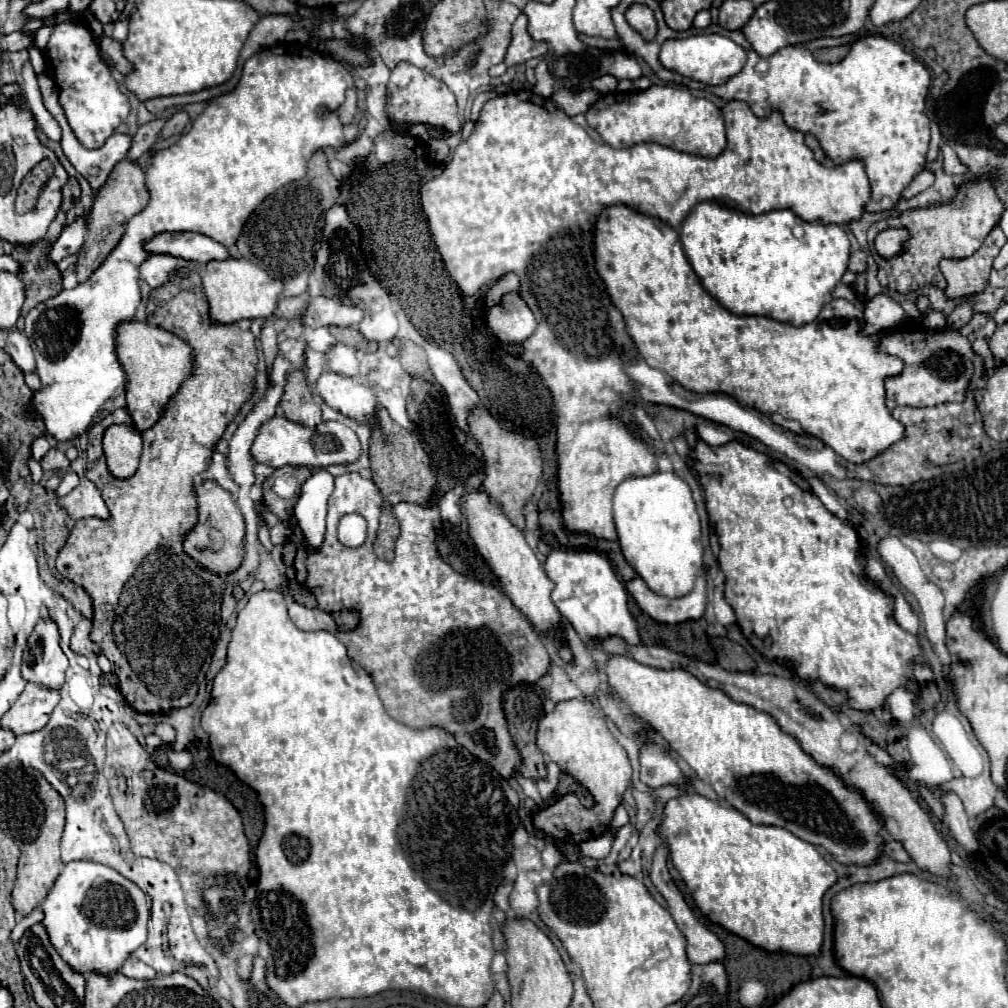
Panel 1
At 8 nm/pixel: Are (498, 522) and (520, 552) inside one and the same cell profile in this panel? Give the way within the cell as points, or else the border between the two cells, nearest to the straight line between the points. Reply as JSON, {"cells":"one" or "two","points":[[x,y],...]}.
{"cells":"one","points":[[508,541]]}

